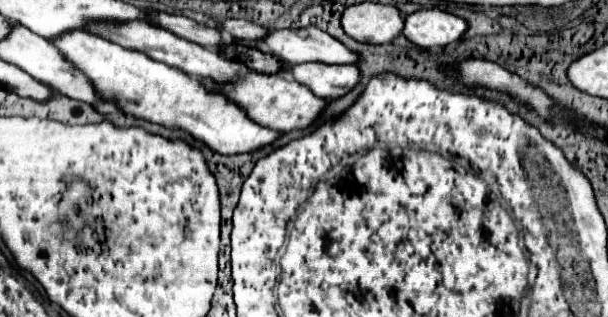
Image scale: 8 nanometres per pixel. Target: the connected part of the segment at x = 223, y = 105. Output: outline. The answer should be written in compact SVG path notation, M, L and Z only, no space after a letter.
M83 31L61 33L49 39L49 43L53 43L57 51L93 83L101 101L115 101L119 109L139 119L147 119L173 129L183 129L221 155L255 151L279 137L277 131L255 125L243 113L243 109L239 109L233 101L221 97L221 93L207 91L201 85L201 79L189 77L187 73L165 63L157 63L145 53L125 49L117 43Z

